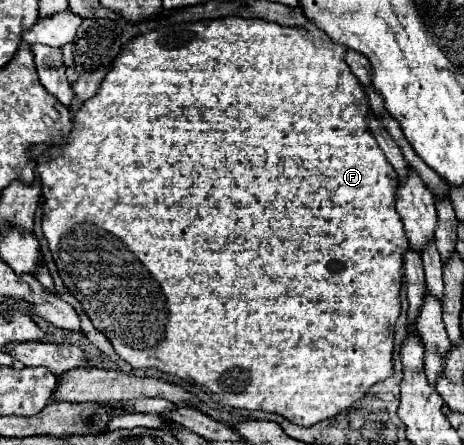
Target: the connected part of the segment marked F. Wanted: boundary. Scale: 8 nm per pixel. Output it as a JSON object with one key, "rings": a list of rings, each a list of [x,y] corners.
{"rings":[[[230,16],[210,20],[210,22],[192,22],[192,24],[174,24],[164,26],[160,30],[150,30],[138,38],[134,38],[124,52],[118,56],[118,60],[112,66],[112,72],[102,80],[100,90],[94,98],[86,100],[82,108],[74,116],[74,128],[70,134],[70,140],[62,148],[48,148],[40,154],[36,164],[36,172],[44,184],[44,220],[42,230],[50,244],[50,252],[54,256],[54,262],[58,266],[58,272],[68,286],[68,290],[74,294],[74,298],[84,306],[88,318],[92,324],[104,332],[104,336],[112,342],[116,354],[124,358],[132,368],[158,368],[164,374],[174,374],[182,380],[196,382],[204,386],[204,390],[210,394],[214,402],[220,402],[224,406],[232,408],[246,408],[246,410],[264,410],[284,416],[286,420],[302,426],[312,426],[320,420],[332,418],[338,412],[352,406],[356,400],[360,400],[370,386],[376,382],[392,376],[392,350],[394,350],[394,326],[400,316],[400,286],[402,286],[402,266],[404,266],[404,252],[410,248],[408,238],[402,228],[402,220],[394,208],[396,204],[396,188],[398,188],[398,176],[394,168],[388,164],[384,152],[378,148],[376,138],[372,136],[368,128],[368,100],[366,94],[356,80],[356,76],[350,72],[344,56],[348,48],[342,44],[334,44],[324,32],[320,32],[314,24],[308,28],[286,28],[280,24],[272,24],[266,20],[246,20],[240,16]]]}

